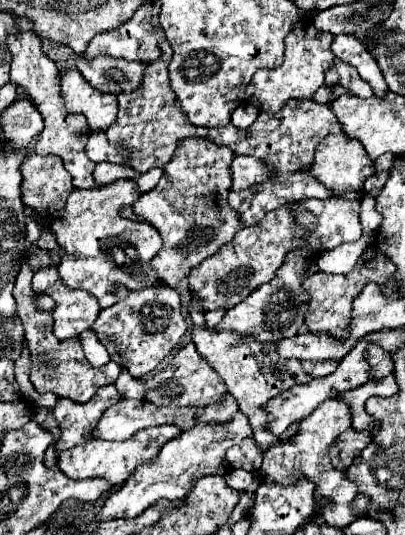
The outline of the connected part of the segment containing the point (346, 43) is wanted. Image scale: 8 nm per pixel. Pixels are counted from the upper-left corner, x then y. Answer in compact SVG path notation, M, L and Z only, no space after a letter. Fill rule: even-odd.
M337 35L333 41L333 53L359 71L361 79L365 79L373 87L375 97L385 97L389 93L389 85L383 79L377 61L373 59L373 55L369 55L369 51L365 51L365 47L361 47L361 43L357 43L357 39L353 39L351 35Z

